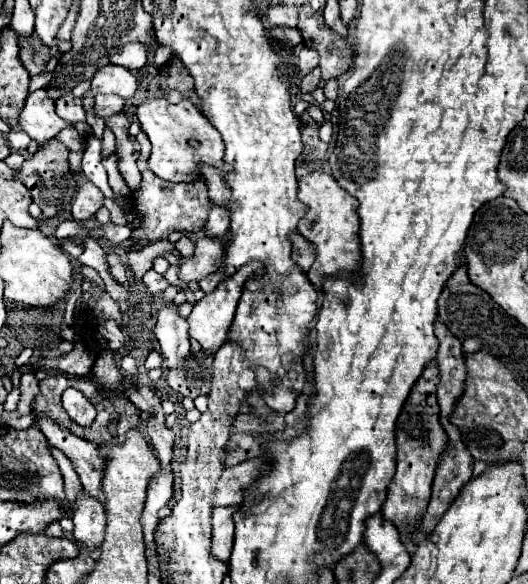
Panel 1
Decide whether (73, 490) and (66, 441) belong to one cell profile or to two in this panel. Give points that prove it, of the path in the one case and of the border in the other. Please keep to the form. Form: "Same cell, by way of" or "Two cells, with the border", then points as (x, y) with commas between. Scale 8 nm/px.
Two cells, with the border (51, 447), (60, 449), (70, 459), (70, 462), (74, 465), (74, 470), (80, 476), (84, 491)

